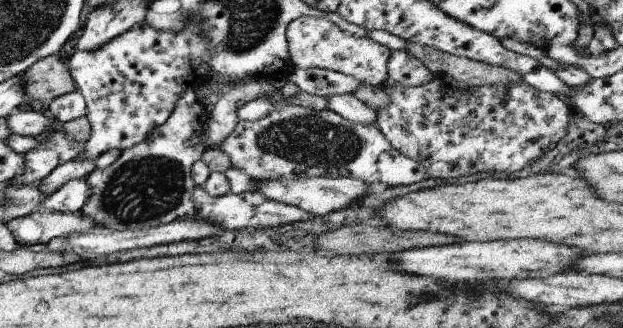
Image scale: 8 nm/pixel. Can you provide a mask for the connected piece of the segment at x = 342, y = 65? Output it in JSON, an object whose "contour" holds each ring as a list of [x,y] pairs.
{"contour":[[[310,16],[296,18],[288,25],[285,34],[289,45],[289,52],[296,69],[307,70],[310,68],[322,68],[332,70],[352,76],[356,81],[374,87],[382,88],[389,83],[387,67],[391,50],[385,45],[380,45],[377,41],[370,39],[368,36],[359,38],[355,35],[344,33],[344,31],[342,31],[338,25],[334,25],[332,21],[328,21],[328,19],[324,19],[324,17]]]}

